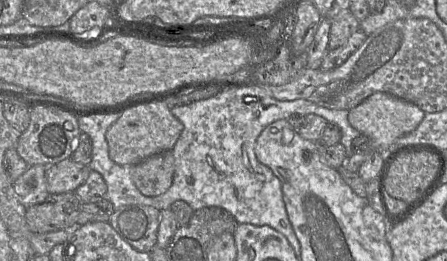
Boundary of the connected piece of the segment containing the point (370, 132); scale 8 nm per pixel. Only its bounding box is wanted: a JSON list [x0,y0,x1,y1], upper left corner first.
[342,92,425,173]

